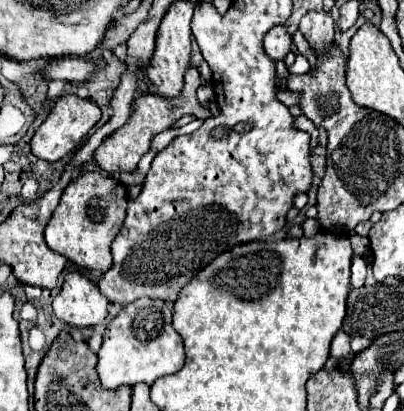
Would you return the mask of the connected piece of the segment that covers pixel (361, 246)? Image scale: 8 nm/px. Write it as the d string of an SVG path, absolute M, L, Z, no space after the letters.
M354 233L354 235L350 235L348 239L350 239L350 243L352 243L352 251L354 251L354 255L364 255L364 253L368 253L368 249L370 249L370 245L368 245L368 237L362 237L362 235Z

